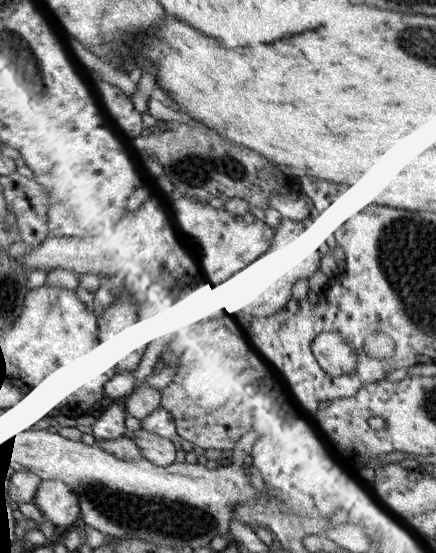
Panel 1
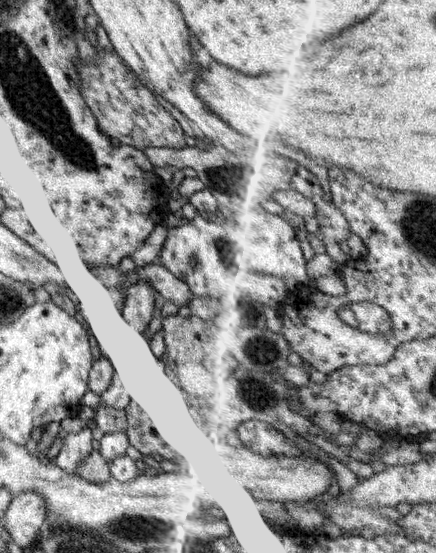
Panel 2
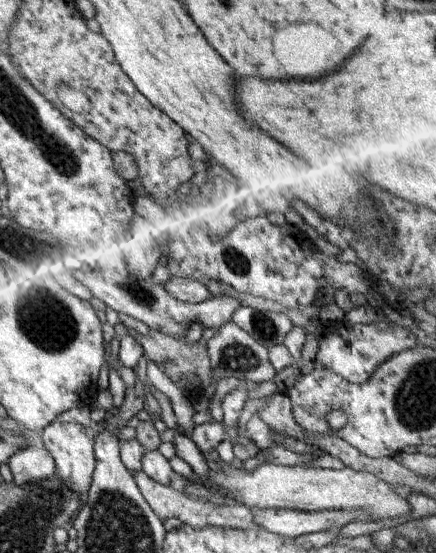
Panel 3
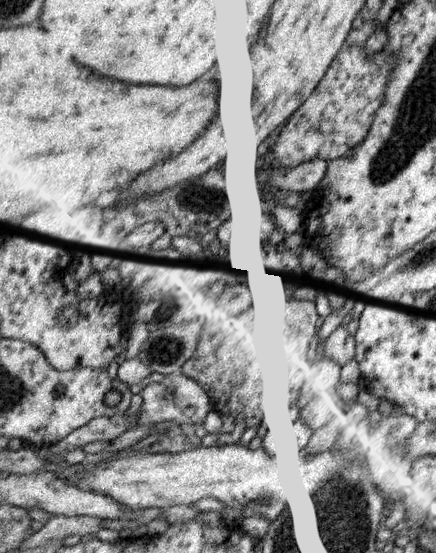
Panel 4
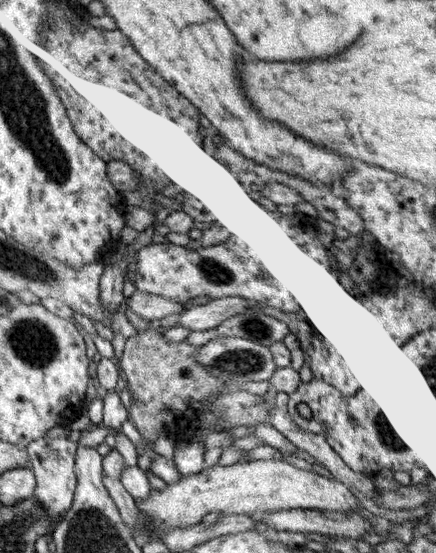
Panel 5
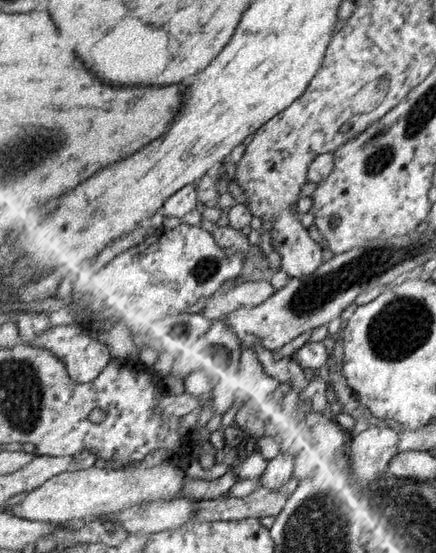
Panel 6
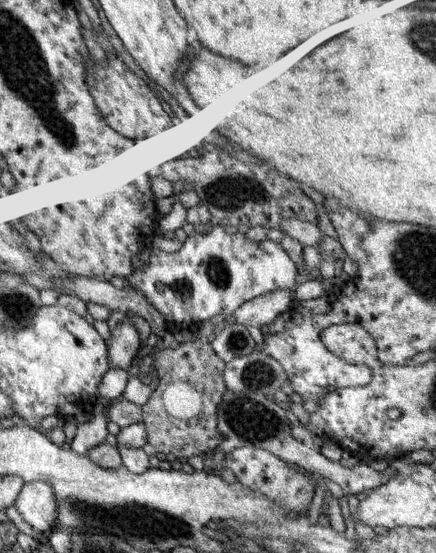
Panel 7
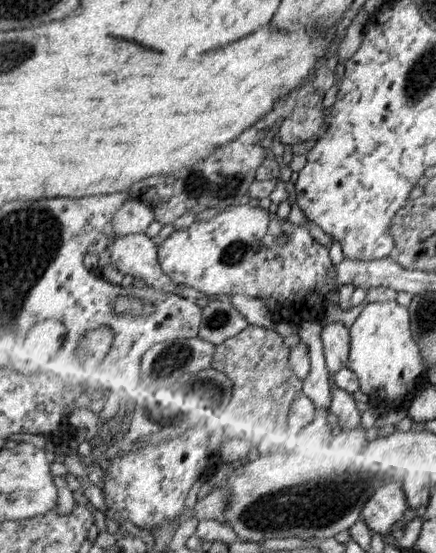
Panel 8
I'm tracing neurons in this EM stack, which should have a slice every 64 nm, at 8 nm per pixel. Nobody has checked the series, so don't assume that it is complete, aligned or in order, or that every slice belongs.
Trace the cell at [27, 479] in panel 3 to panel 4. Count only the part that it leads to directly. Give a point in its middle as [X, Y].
[431, 475]

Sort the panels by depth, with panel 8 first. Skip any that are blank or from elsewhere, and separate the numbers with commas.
8, 1, 7, 2, 4, 5, 3, 6

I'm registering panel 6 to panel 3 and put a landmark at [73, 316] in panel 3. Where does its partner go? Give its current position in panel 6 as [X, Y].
[371, 322]

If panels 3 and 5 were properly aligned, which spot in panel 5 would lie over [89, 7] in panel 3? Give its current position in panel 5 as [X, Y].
[102, 4]

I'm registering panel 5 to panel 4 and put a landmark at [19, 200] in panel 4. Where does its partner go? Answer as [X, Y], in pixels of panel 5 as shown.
[412, 168]

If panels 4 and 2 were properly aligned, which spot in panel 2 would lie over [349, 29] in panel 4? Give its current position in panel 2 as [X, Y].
[103, 24]

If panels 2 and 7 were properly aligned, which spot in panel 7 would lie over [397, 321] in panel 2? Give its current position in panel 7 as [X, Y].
[380, 345]

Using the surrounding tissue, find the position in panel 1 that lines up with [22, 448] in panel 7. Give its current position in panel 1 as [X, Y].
[39, 447]

